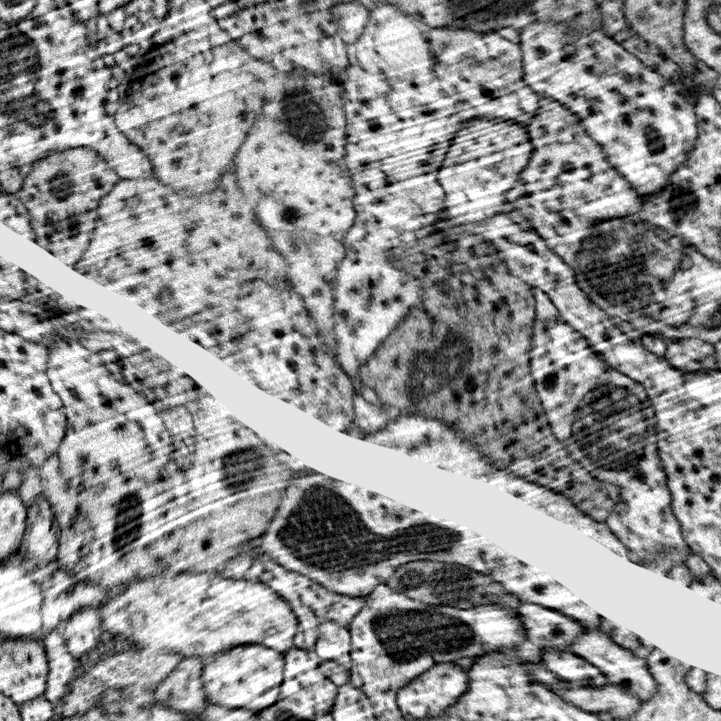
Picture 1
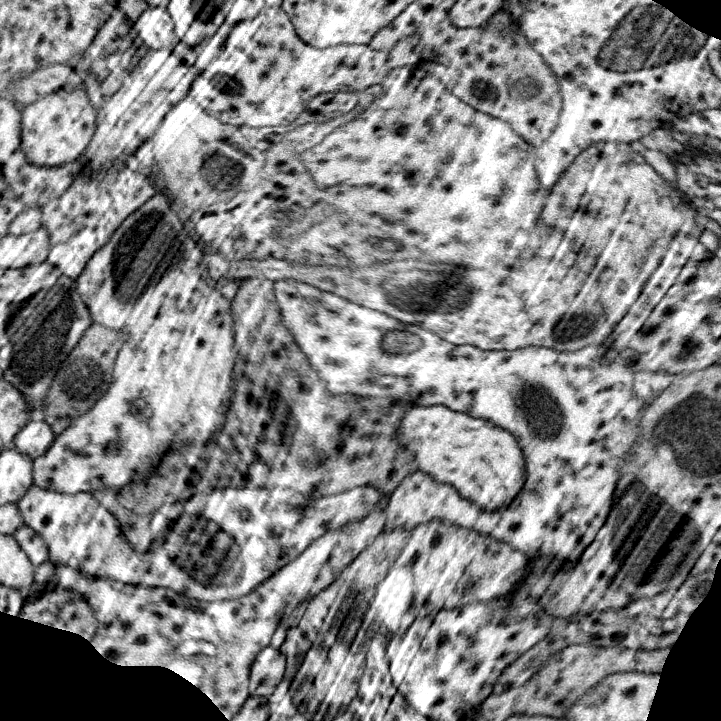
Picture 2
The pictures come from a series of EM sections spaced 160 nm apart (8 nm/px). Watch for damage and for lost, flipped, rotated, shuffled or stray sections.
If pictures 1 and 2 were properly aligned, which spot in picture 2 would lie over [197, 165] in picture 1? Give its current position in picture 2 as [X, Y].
[540, 218]

